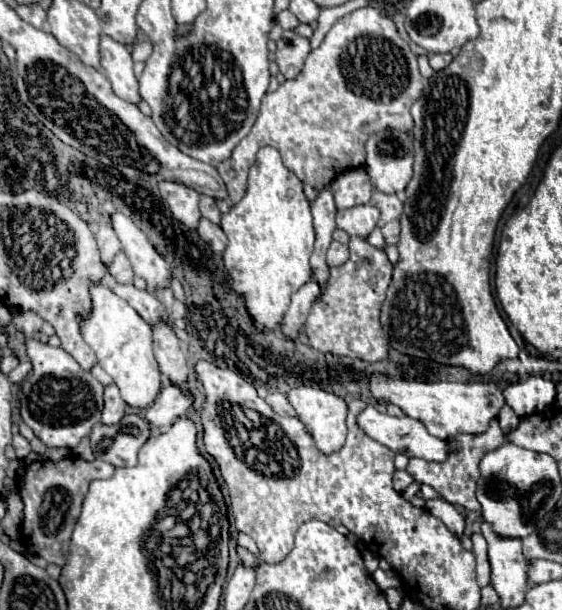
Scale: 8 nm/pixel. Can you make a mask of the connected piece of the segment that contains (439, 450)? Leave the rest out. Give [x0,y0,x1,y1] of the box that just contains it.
[356,406,450,462]

